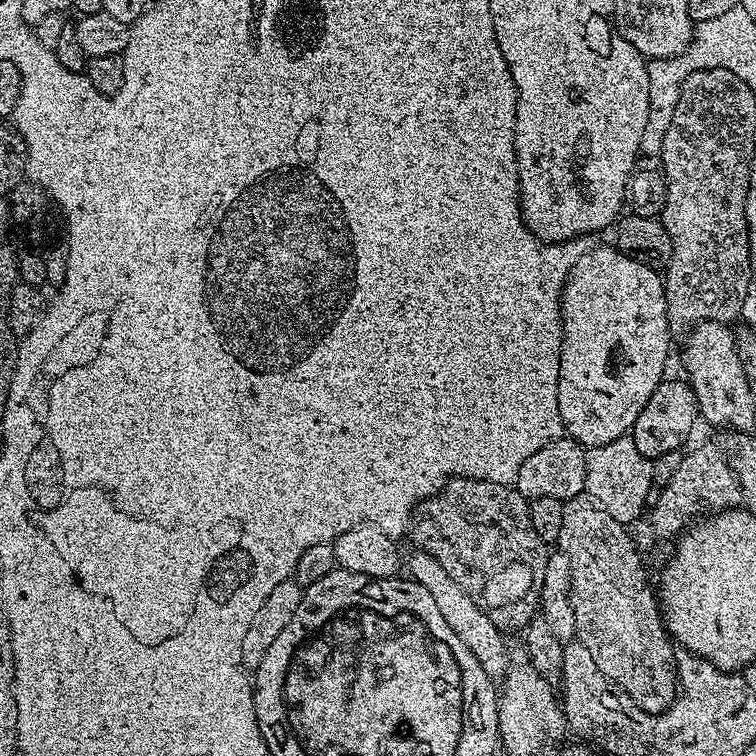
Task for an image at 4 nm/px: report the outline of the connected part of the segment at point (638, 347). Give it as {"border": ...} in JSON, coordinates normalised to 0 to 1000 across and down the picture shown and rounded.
{"border":[[[784,325],[754,357],[751,372],[746,380],[746,394],[741,398],[741,413],[746,417],[746,456],[741,464],[741,504],[738,505],[738,548],[743,548],[746,570],[755,581],[772,589],[774,594],[795,591],[815,579],[832,575],[844,553],[849,548],[849,537],[860,532],[860,521],[872,511],[873,504],[880,501],[878,485],[884,481],[884,444],[886,435],[884,431],[884,401],[878,393],[878,372],[874,361],[861,348],[848,343],[831,339],[821,333],[815,325],[807,328],[794,328]]]}

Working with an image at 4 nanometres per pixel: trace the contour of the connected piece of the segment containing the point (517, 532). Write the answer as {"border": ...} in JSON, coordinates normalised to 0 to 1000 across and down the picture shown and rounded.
{"border":[[[615,630],[589,639],[587,648],[554,668],[542,694],[542,710],[557,730],[566,730],[587,750],[590,759],[632,796],[632,802],[664,833],[693,833],[712,815],[718,766],[728,731],[726,721],[712,712],[701,690],[700,663],[671,639],[628,635]]]}

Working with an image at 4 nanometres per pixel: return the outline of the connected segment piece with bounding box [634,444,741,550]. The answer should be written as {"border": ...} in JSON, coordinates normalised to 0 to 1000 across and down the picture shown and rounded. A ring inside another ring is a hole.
{"border":[[[931,587],[917,598],[906,597],[901,616],[886,638],[872,647],[870,653],[873,657],[869,659],[868,668],[865,661],[860,672],[862,693],[856,685],[847,685],[839,693],[839,713],[852,728],[862,720],[862,704],[873,714],[893,716],[922,685],[946,680],[959,672],[972,672],[980,665],[978,635],[964,614],[960,598],[958,601],[947,587]]]}

